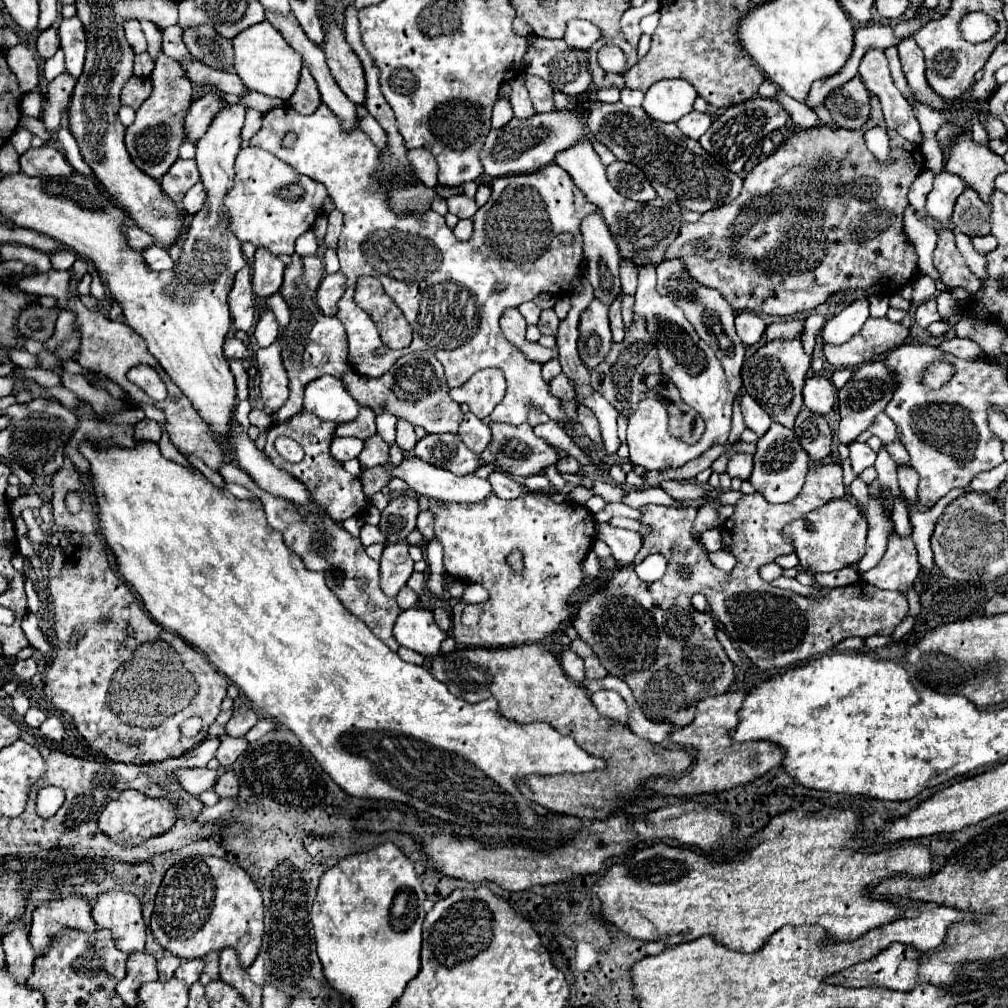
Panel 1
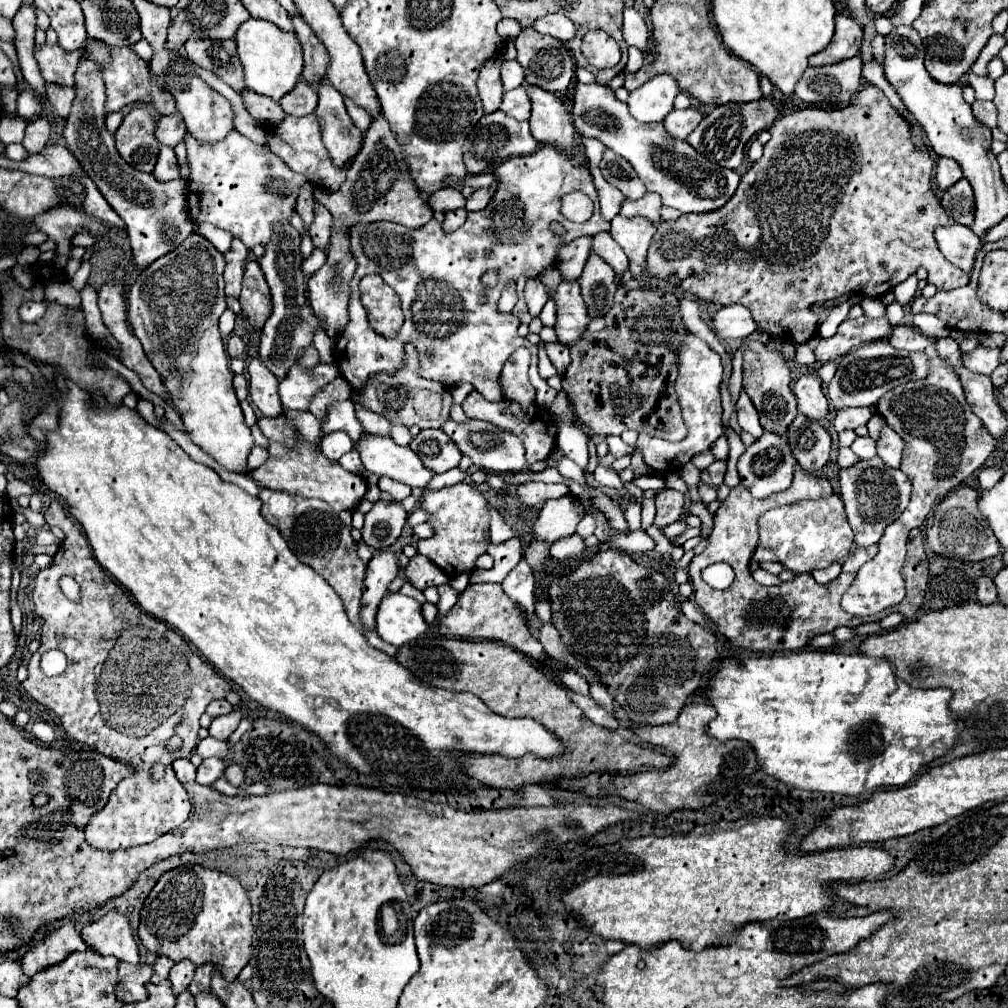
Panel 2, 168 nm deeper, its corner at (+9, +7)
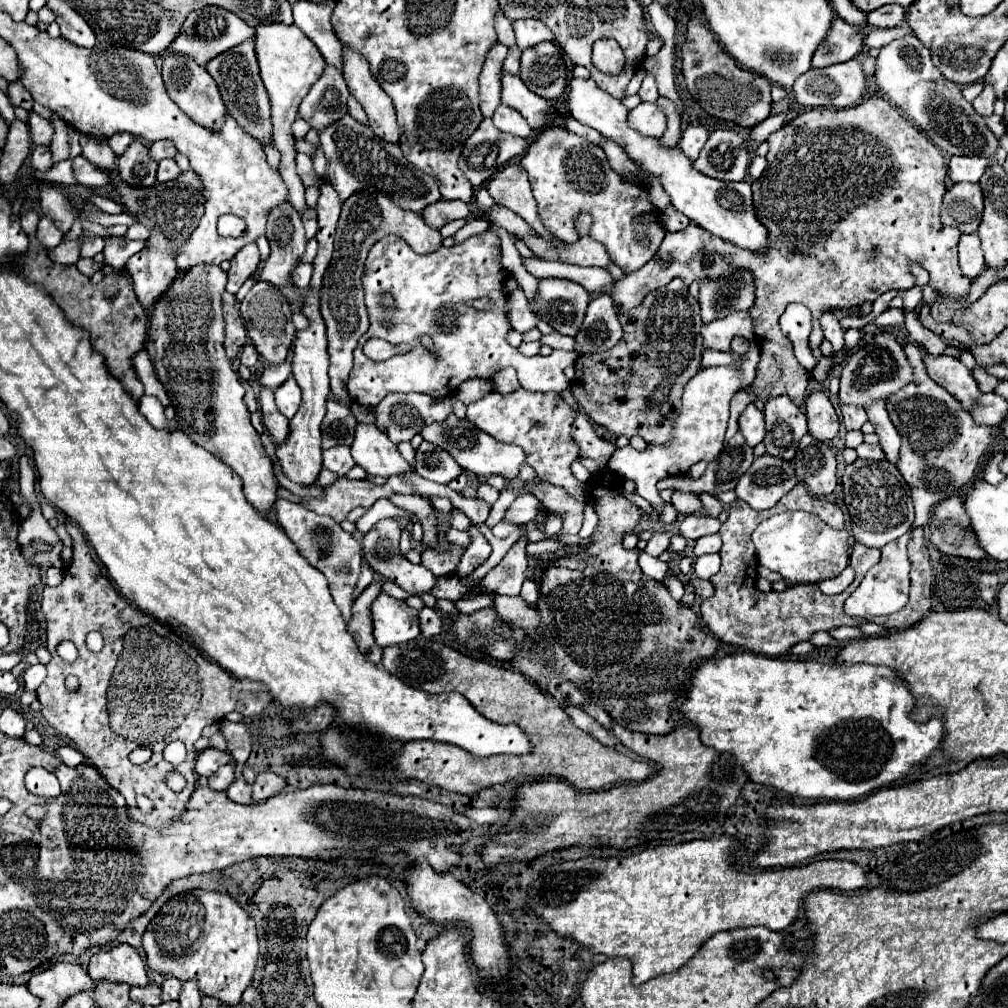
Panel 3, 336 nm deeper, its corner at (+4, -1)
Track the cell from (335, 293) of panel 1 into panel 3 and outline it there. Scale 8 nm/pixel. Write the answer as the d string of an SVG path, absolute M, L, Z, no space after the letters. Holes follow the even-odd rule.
M375 189L359 191L343 203L341 217L337 223L333 259L325 273L323 289L321 289L321 315L327 325L331 393L337 395L337 399L343 401L345 405L351 405L351 397L347 393L347 379L353 367L353 349L357 347L357 341L361 339L361 335L369 329L369 317L365 311L363 287L361 287L363 263L373 243L377 243L385 235L397 235L405 239L409 247L419 255L437 251L437 247L441 247L441 241L443 241L441 233L429 227L419 213L397 207L387 195Z

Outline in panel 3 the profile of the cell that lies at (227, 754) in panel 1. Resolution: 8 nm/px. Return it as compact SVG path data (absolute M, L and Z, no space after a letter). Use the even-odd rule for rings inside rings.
M213 747L201 751L195 761L195 773L199 777L209 777L213 775L221 765L227 765L231 761L231 755L227 751L217 751Z

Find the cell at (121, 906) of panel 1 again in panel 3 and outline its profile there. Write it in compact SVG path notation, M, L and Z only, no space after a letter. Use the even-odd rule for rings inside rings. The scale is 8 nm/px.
M117 945L109 951L99 951L91 957L87 971L95 983L115 981L131 987L145 987L149 983L141 955L129 945Z

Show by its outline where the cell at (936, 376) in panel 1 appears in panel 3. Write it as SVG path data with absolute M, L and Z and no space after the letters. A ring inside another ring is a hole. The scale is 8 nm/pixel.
M879 333L869 343L865 343L859 351L855 351L843 371L841 371L841 389L839 399L841 403L853 403L853 405L867 405L877 399L887 399L907 383L911 383L911 365L903 353L901 343L891 333Z

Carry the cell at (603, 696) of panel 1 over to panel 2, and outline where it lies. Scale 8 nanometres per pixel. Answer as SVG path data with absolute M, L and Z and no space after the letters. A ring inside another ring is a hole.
M572 693L570 699L582 709L582 713L596 725L602 725L606 729L612 729L616 731L618 729L618 721L614 715L608 715L608 711L604 711L604 707L600 707L596 701L592 701L590 697L586 695L578 695L578 693Z

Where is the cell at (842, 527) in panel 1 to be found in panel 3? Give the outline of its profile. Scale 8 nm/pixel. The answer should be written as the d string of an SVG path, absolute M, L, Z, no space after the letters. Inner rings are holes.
M783 511L779 515L773 515L773 517L761 521L759 527L751 535L759 565L779 573L789 585L795 585L795 583L821 583L825 579L837 577L849 565L849 555L851 555L849 537L851 537L851 533L847 529L837 531L833 527L825 527L825 523L821 519L817 519L817 515L805 513L805 511Z

